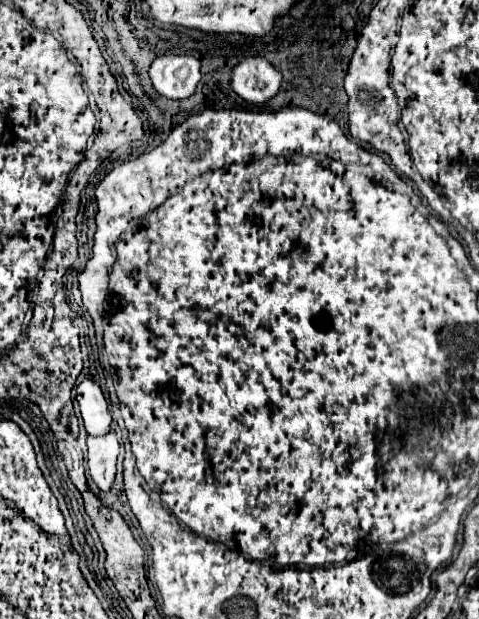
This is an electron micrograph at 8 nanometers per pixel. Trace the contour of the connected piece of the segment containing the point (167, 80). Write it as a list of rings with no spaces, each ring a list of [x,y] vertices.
[[[188,54],[158,56],[150,66],[150,78],[162,96],[174,100],[188,98],[200,82],[200,60]]]

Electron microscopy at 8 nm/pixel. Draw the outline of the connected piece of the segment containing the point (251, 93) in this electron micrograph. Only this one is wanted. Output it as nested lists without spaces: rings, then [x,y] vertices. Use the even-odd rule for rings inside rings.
[[[250,56],[232,68],[230,86],[240,98],[252,104],[264,104],[278,94],[280,82],[280,72],[266,58]]]

